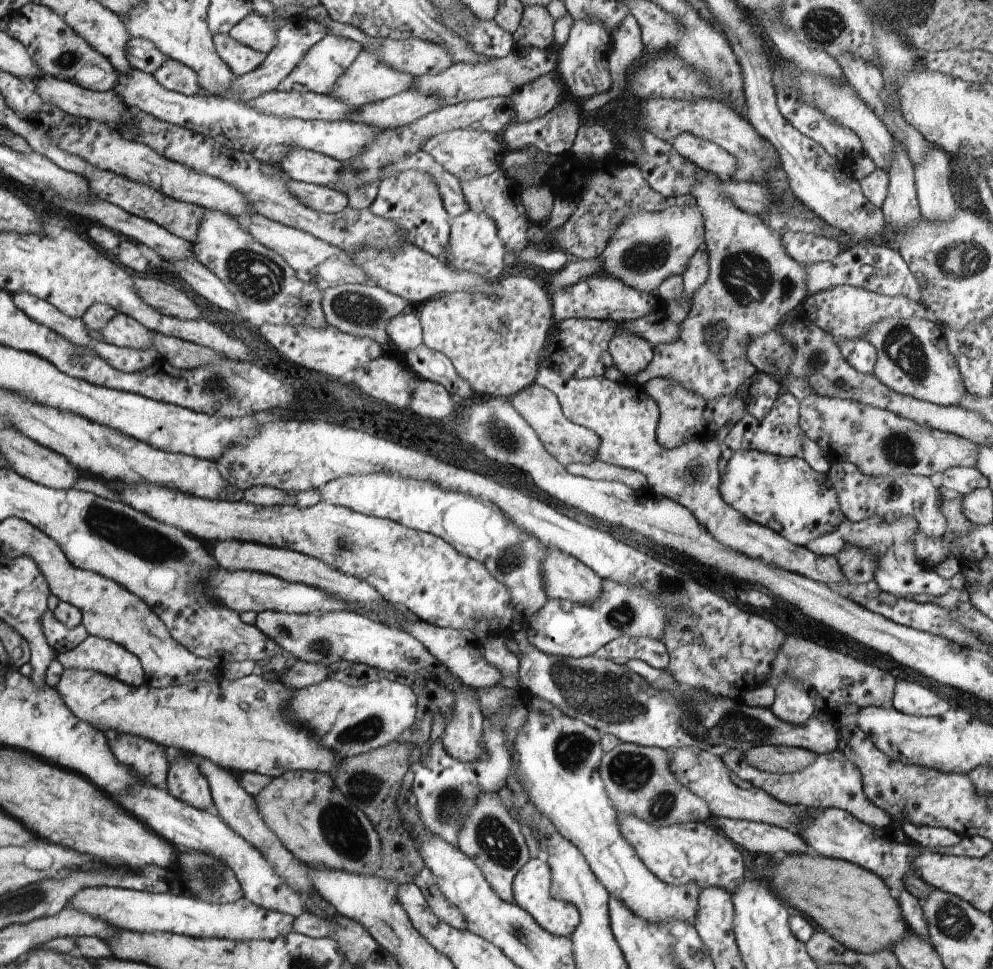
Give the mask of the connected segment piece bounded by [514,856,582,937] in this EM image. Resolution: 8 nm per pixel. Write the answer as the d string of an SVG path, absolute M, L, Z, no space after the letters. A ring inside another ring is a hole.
M543 856L537 859L530 859L515 876L514 903L520 905L520 908L526 909L528 913L531 913L538 923L544 929L547 929L548 932L554 934L554 936L571 937L575 934L575 930L579 927L579 922L582 918L579 909L576 908L575 904L553 897L551 887L551 865L547 863Z

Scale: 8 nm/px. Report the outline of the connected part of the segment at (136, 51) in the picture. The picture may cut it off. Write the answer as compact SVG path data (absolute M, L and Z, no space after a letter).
M140 37L130 38L127 57L134 69L150 74L154 74L167 58L153 42Z

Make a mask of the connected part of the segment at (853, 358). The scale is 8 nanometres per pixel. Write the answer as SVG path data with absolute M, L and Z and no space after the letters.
M856 338L856 340L837 339L837 342L842 356L852 368L862 374L873 374L877 363L877 350L873 344L870 344L865 338Z

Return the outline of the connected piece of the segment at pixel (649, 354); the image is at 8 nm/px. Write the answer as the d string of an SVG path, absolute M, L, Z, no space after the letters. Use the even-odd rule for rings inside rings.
M628 330L616 332L610 342L609 353L613 366L622 372L625 379L646 371L655 358L654 346Z

